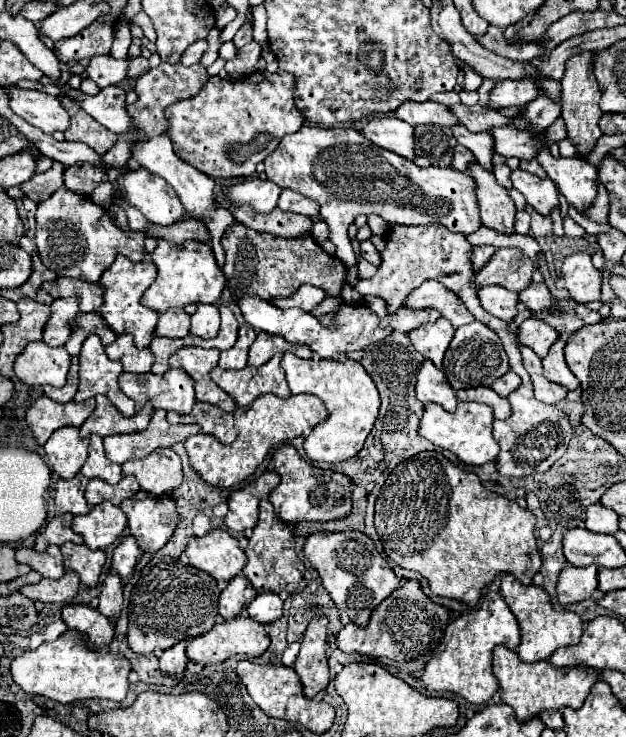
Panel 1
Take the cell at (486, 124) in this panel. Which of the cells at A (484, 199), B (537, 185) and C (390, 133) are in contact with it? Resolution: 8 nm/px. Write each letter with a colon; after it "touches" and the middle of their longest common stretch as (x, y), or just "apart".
A: apart
B: apart
C: apart

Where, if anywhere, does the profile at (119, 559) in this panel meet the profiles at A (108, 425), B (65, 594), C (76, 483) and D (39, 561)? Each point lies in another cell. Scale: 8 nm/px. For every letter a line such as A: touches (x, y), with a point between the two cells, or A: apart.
A: apart
B: apart
C: apart
D: apart

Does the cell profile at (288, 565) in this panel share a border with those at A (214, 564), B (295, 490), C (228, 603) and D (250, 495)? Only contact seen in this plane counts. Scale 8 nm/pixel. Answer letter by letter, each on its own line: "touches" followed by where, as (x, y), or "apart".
A: touches (247, 560)
B: touches (277, 514)
C: touches (249, 582)
D: touches (258, 512)

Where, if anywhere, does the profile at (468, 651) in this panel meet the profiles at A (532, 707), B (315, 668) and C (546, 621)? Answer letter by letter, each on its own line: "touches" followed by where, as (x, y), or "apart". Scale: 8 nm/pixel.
A: touches (491, 661)
B: apart
C: touches (514, 617)

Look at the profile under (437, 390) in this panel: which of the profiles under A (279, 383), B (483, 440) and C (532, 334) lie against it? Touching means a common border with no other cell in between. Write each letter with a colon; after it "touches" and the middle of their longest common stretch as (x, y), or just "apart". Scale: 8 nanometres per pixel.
A: apart
B: touches (442, 406)
C: apart

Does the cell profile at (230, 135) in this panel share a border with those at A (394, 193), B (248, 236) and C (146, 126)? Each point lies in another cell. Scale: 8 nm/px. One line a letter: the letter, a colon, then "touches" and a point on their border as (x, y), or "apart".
A: touches (281, 139)
B: apart
C: touches (180, 100)

